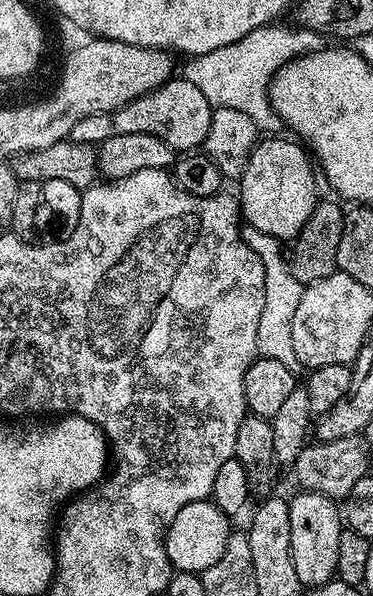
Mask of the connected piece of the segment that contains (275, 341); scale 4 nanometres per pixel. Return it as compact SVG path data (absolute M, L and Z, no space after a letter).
M246 228L243 236L245 242L259 255L265 272L265 298L263 299L263 315L259 315L259 335L257 336L258 354L267 359L276 359L284 363L295 374L302 372L303 366L295 356L295 347L291 340L291 319L295 319L295 310L299 308L302 286L295 275L291 275L286 254L281 253L282 242L278 238L267 235L258 229Z

